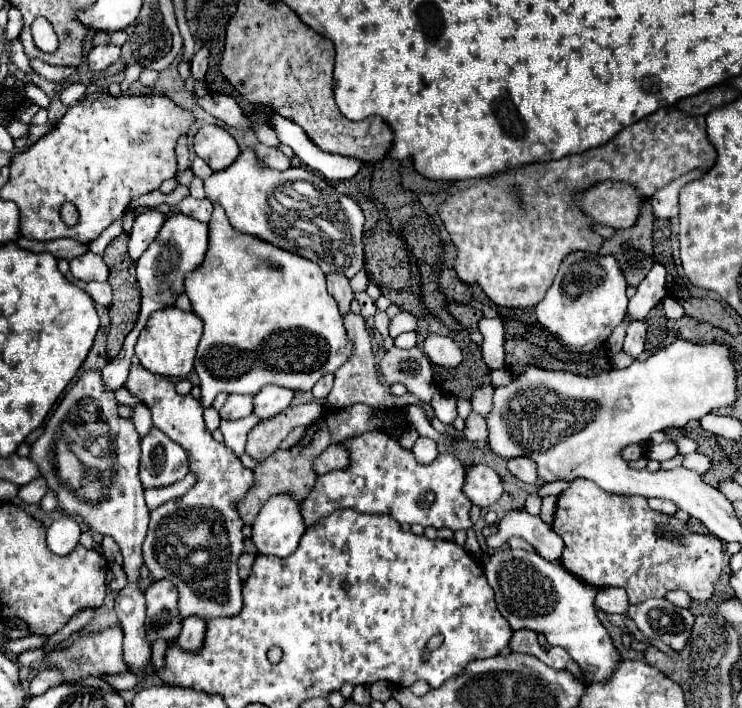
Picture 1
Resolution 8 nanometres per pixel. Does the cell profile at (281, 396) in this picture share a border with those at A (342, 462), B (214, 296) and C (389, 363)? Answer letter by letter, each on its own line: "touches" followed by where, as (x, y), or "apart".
A: apart
B: touches (278, 385)
C: apart

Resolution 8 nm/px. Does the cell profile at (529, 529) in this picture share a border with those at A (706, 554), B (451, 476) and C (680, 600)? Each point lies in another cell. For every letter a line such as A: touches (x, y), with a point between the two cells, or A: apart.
A: touches (561, 539)
B: apart
C: apart

